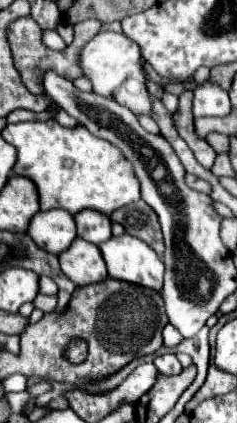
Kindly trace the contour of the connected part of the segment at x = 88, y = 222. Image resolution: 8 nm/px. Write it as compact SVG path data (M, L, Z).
M84 209L84 211L76 213L74 219L78 225L80 239L86 239L94 245L100 245L112 237L112 221L104 213L98 213L94 209Z

